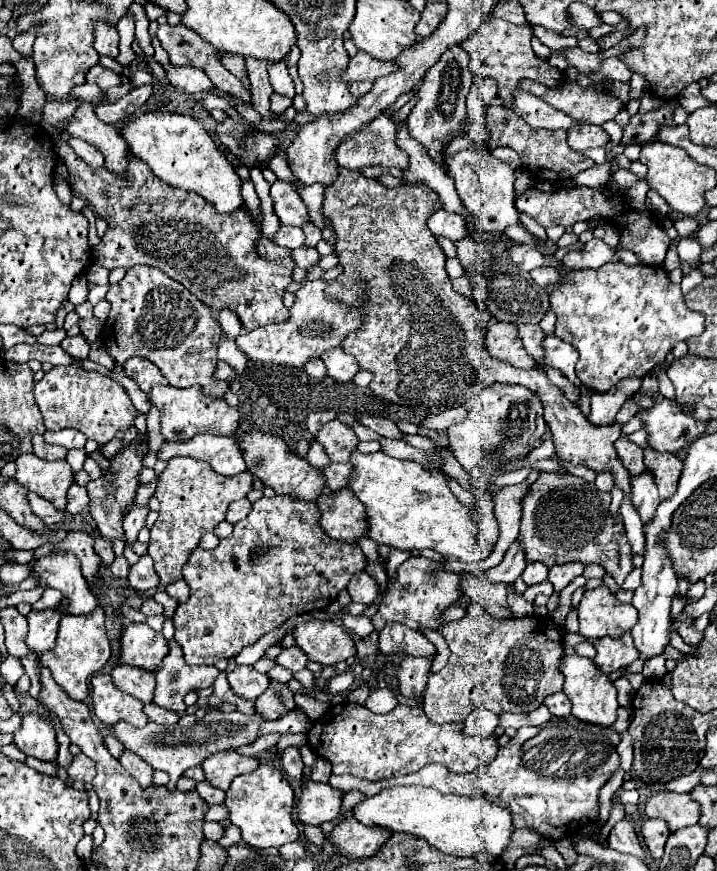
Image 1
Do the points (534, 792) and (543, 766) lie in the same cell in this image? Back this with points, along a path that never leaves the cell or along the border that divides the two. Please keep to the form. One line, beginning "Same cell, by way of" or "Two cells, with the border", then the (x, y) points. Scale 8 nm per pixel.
Same cell, by way of (540, 780)

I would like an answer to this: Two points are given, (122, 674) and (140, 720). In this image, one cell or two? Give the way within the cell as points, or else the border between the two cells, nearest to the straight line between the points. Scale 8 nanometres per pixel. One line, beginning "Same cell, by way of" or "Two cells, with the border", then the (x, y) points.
Two cells, with the border (109, 674), (111, 681), (122, 692), (137, 698), (139, 703), (143, 705)

